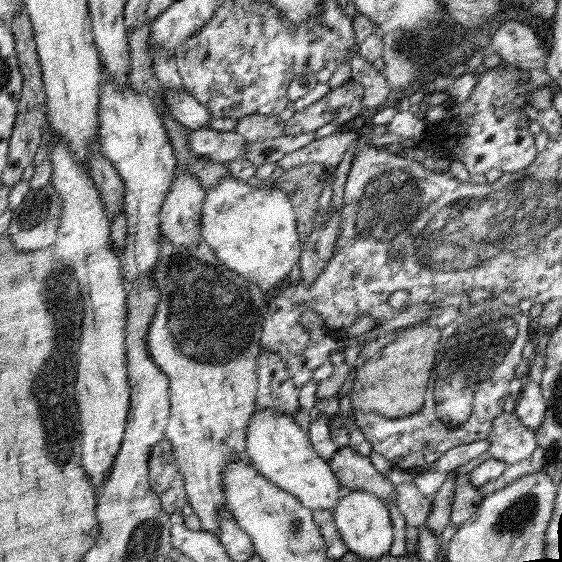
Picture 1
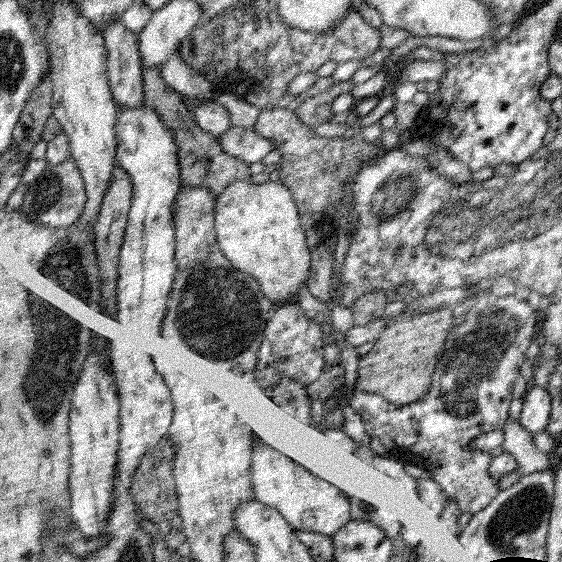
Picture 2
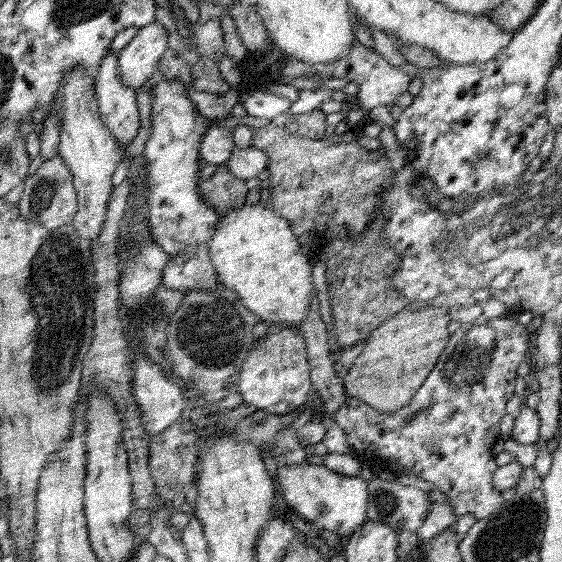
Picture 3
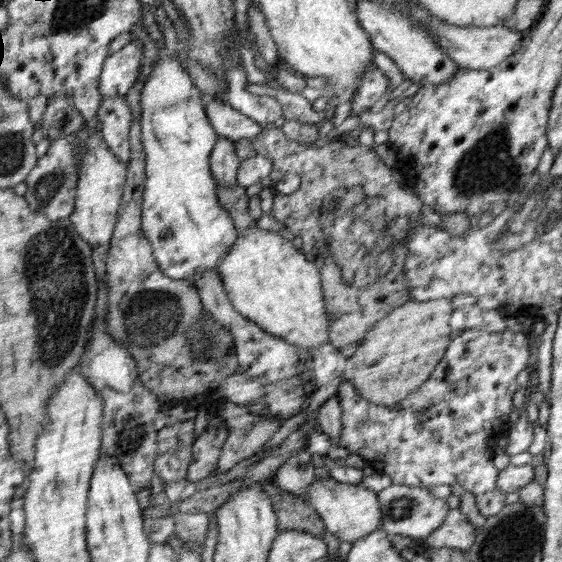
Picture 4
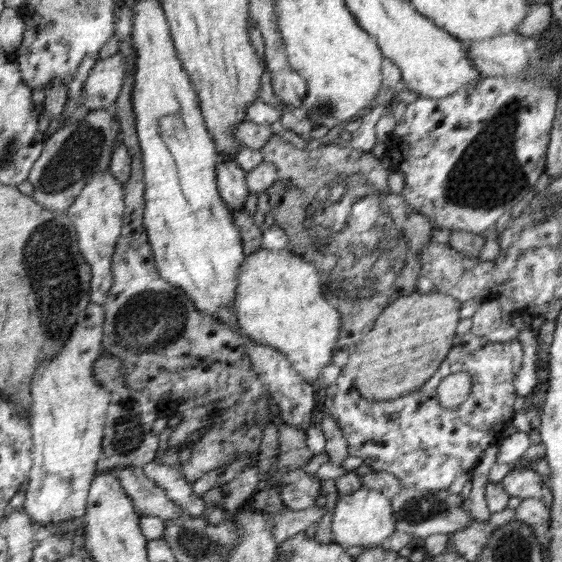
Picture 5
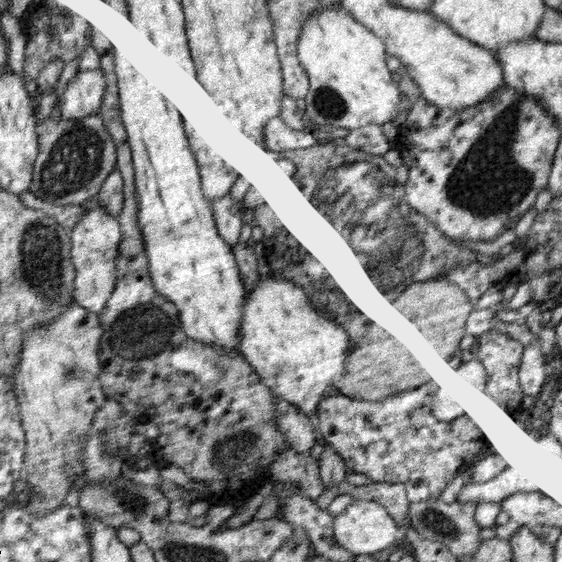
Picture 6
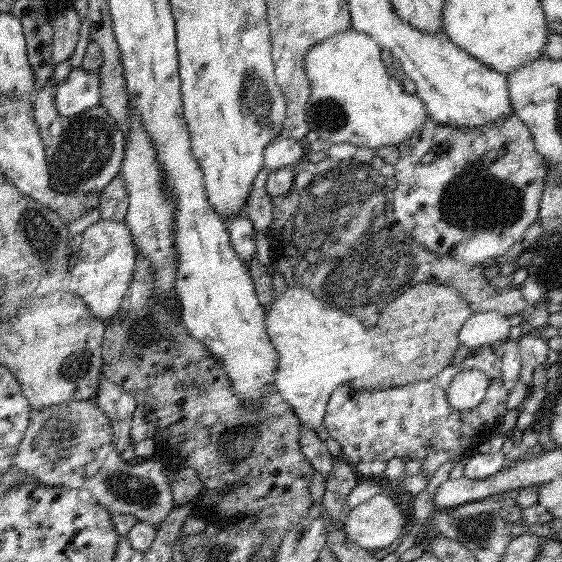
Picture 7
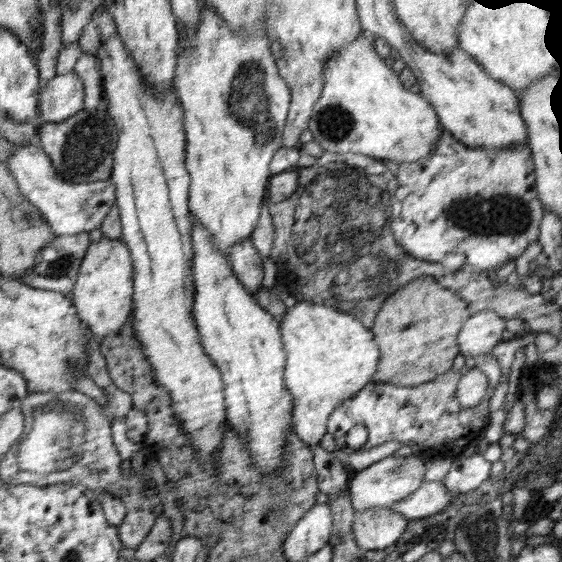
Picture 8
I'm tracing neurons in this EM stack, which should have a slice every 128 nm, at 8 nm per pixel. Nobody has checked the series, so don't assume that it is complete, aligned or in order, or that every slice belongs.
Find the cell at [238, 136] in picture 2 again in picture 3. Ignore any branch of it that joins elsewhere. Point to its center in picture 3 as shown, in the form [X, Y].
[245, 163]

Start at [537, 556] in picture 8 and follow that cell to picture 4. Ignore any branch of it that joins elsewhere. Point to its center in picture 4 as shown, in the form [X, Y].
[456, 531]

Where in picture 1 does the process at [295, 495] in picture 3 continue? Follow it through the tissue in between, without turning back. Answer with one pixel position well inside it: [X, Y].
[281, 450]

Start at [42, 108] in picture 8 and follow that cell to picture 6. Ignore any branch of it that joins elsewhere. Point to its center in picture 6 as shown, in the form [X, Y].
[84, 96]

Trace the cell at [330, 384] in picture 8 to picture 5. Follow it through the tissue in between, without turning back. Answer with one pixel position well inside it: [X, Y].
[279, 303]

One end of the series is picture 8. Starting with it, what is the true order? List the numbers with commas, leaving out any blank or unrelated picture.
8, 7, 6, 5, 4, 3, 2, 1

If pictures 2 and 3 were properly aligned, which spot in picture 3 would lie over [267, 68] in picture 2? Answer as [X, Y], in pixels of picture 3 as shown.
[259, 79]

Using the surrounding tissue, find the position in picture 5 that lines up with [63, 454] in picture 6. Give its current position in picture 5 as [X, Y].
[72, 445]

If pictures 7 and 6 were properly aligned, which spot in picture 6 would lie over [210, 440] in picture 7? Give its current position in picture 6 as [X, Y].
[200, 450]

